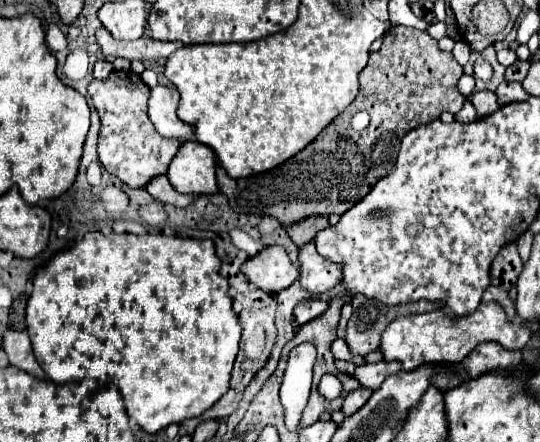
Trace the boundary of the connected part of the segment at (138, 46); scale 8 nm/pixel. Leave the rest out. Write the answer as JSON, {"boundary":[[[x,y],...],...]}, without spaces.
{"boundary":[[[105,29],[97,31],[97,43],[101,45],[105,57],[123,57],[129,61],[143,61],[143,63],[157,63],[167,61],[171,53],[183,47],[183,43],[163,43],[153,41],[151,37],[141,37],[137,41],[115,41],[111,33]]]}

